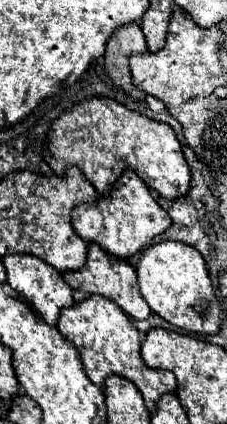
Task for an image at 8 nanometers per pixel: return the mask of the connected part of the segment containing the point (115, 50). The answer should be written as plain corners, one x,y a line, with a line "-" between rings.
127,24
119,28
107,42
105,52
105,70
115,86
119,86
123,92
131,94
135,100
145,100
145,94
139,94
139,88
131,82
131,70
129,70
129,58
133,54
143,54
147,50
145,36
137,24

